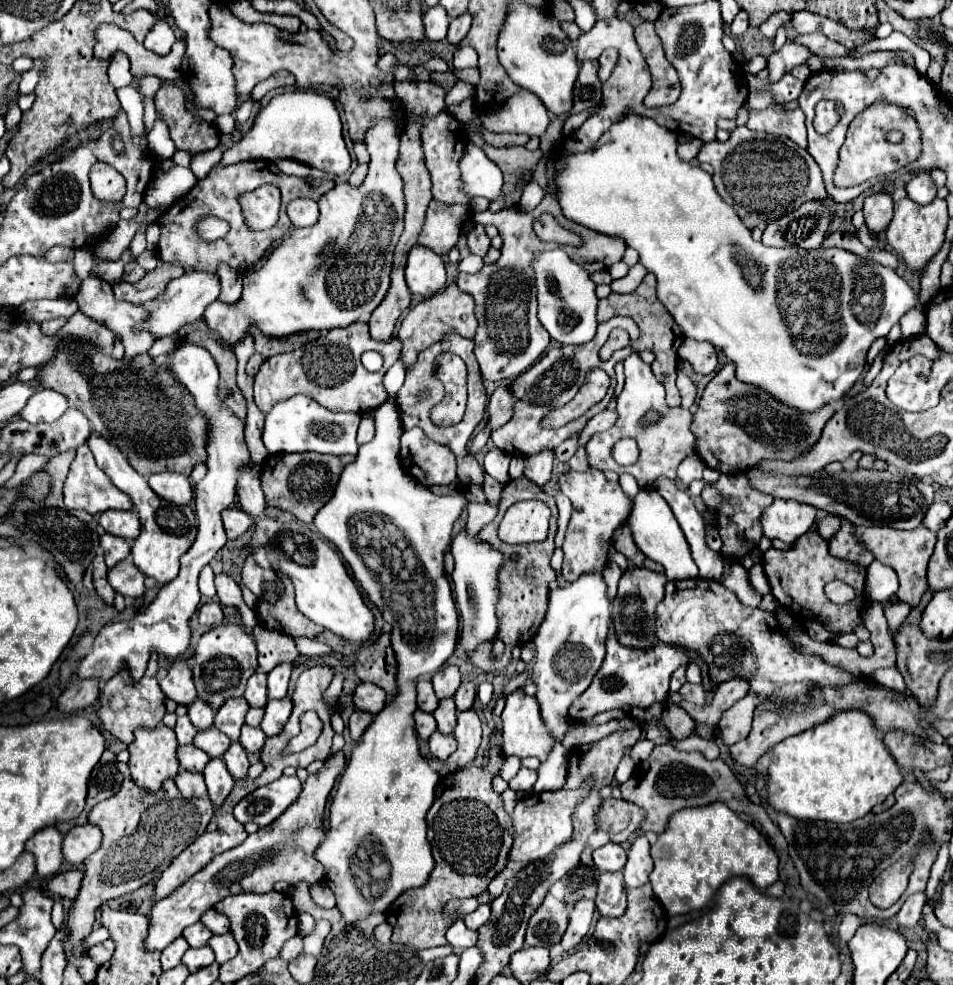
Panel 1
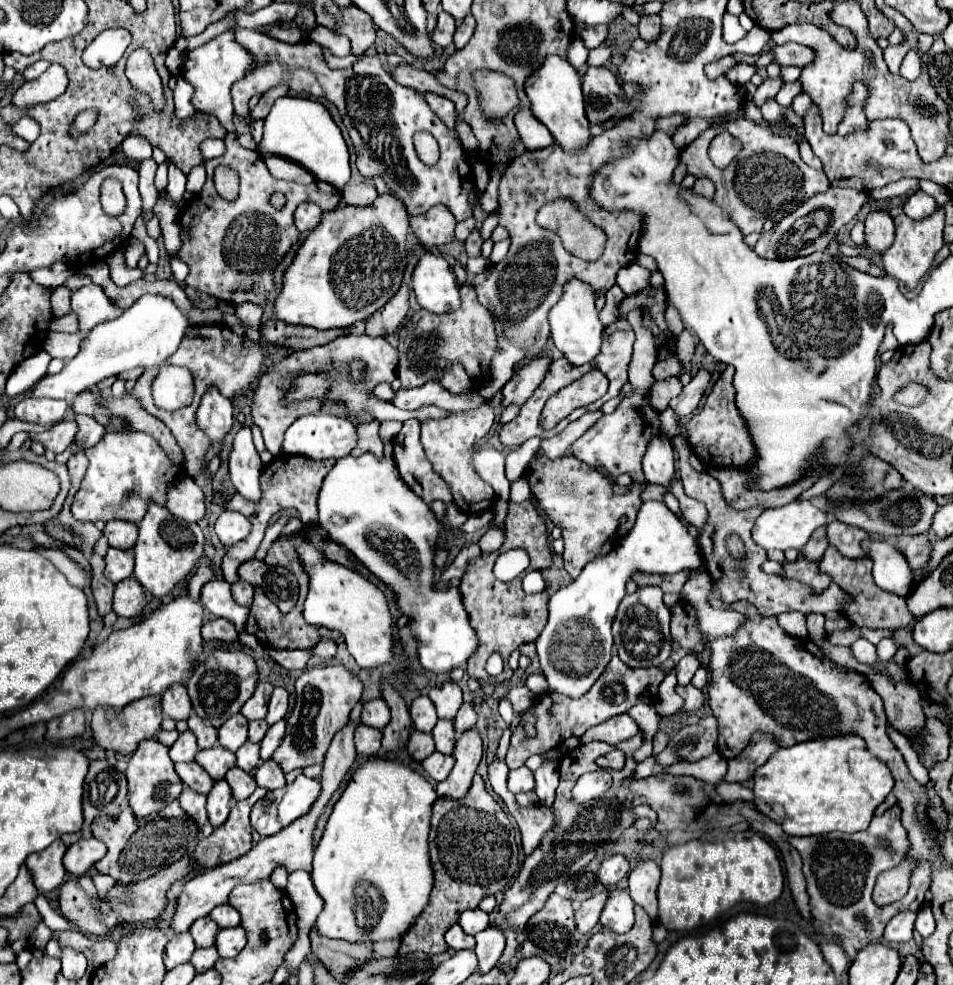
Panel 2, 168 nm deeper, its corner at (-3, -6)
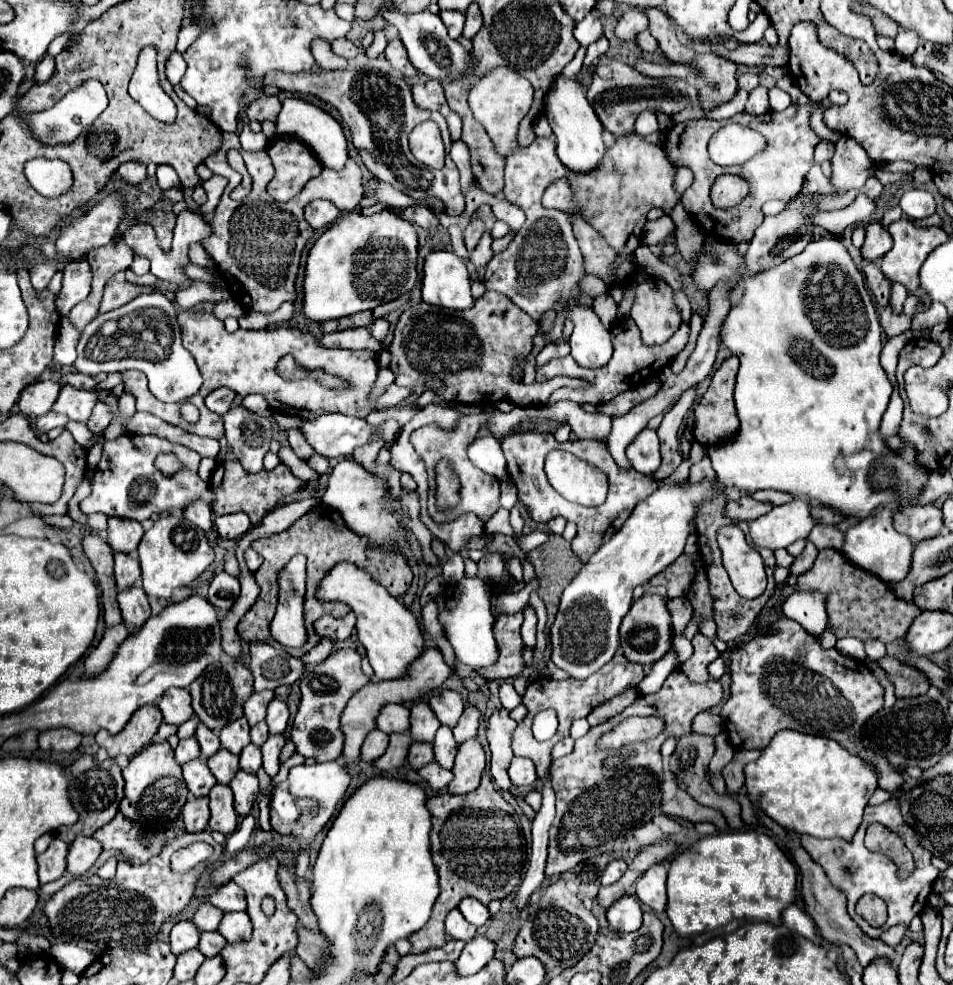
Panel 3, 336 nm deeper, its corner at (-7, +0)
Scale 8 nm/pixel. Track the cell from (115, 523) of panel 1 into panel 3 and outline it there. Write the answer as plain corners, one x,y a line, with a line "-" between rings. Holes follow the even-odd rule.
110,518
108,520
108,544
114,552
132,554
142,540
142,526
136,520
128,518

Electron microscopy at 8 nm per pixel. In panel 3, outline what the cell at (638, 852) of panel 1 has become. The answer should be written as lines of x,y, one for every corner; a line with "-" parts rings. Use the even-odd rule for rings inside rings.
656,864
636,882
638,900
656,914
664,912
666,908
666,874
668,864

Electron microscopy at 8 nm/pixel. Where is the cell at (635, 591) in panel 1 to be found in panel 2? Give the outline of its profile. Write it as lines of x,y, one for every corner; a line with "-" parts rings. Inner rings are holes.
656,586
638,588
634,594
628,594
614,618
612,634
614,644
618,648
618,656
632,668
652,668
662,666
664,660
670,656
672,636
670,636
670,610
662,602
662,590

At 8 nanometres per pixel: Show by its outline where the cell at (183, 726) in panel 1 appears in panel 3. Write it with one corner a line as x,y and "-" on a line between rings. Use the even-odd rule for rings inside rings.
194,738
180,740
180,744
178,744
178,748
176,748
176,762
182,766
182,764
186,764
188,760
194,760
194,758
200,758
198,742
196,742

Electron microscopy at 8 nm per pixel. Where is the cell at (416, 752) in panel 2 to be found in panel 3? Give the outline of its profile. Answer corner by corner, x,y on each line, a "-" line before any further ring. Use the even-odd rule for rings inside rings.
412,744
410,752
408,752
408,764
412,770
420,770
426,764
430,764
434,760
434,752
430,744

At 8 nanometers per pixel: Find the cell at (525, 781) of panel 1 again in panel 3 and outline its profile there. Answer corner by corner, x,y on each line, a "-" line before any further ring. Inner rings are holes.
514,758
508,768
508,776
514,786
532,786
536,782
536,772
534,772
532,760

